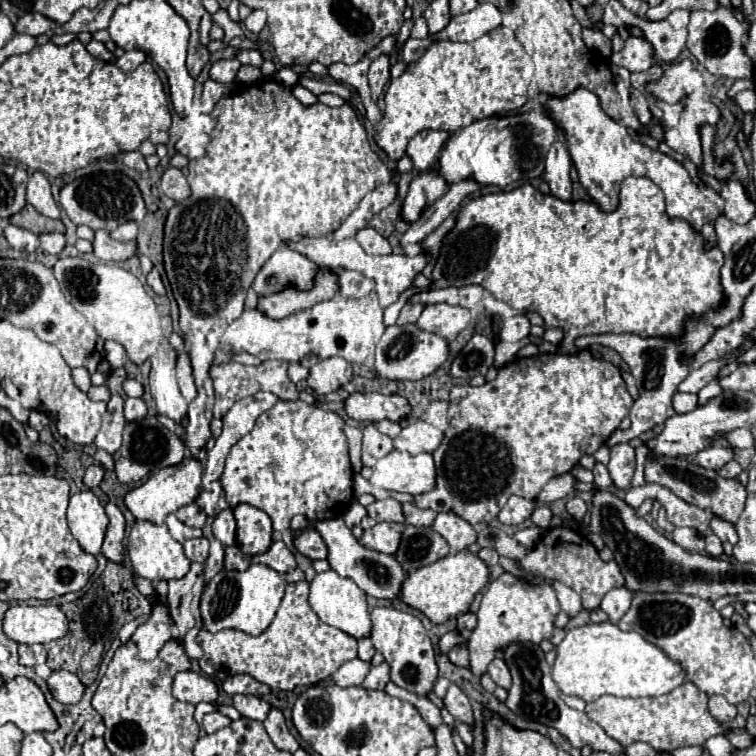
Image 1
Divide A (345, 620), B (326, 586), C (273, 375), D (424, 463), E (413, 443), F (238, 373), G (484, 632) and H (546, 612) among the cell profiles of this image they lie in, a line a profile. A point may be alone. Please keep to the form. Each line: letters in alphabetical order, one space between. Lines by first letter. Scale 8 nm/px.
A B
C F
D
E
G H

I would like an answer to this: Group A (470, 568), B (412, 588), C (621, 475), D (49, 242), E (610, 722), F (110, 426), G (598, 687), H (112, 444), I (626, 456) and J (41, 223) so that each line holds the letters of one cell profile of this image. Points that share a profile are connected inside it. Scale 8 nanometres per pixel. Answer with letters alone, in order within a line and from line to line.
A B
C I
D
E
F H
G
J

